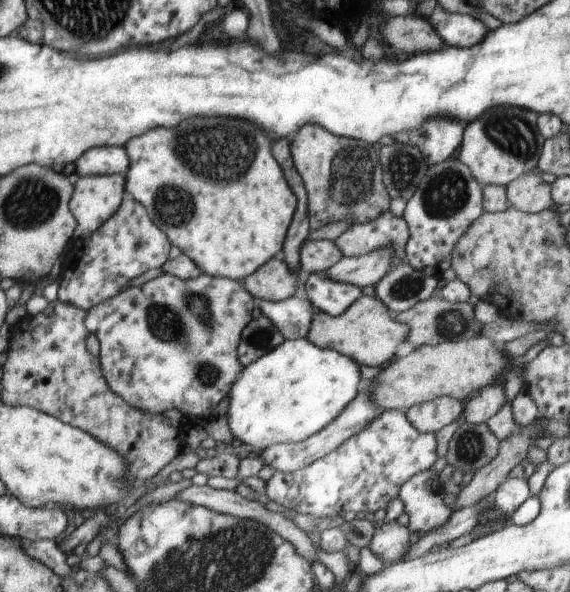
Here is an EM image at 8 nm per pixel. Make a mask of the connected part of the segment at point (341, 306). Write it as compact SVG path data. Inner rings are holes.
M325 273L310 274L305 280L302 295L321 312L341 316L362 295L359 287L329 280Z

